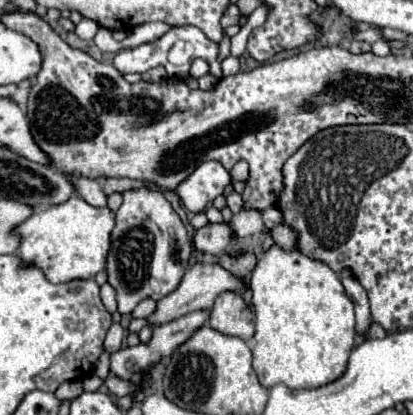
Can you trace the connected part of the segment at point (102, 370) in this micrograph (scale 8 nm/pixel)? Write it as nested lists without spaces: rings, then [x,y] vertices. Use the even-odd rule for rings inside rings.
[[[104,351],[94,365],[94,374],[100,377],[102,380],[105,380],[109,372],[110,372],[110,354]]]

